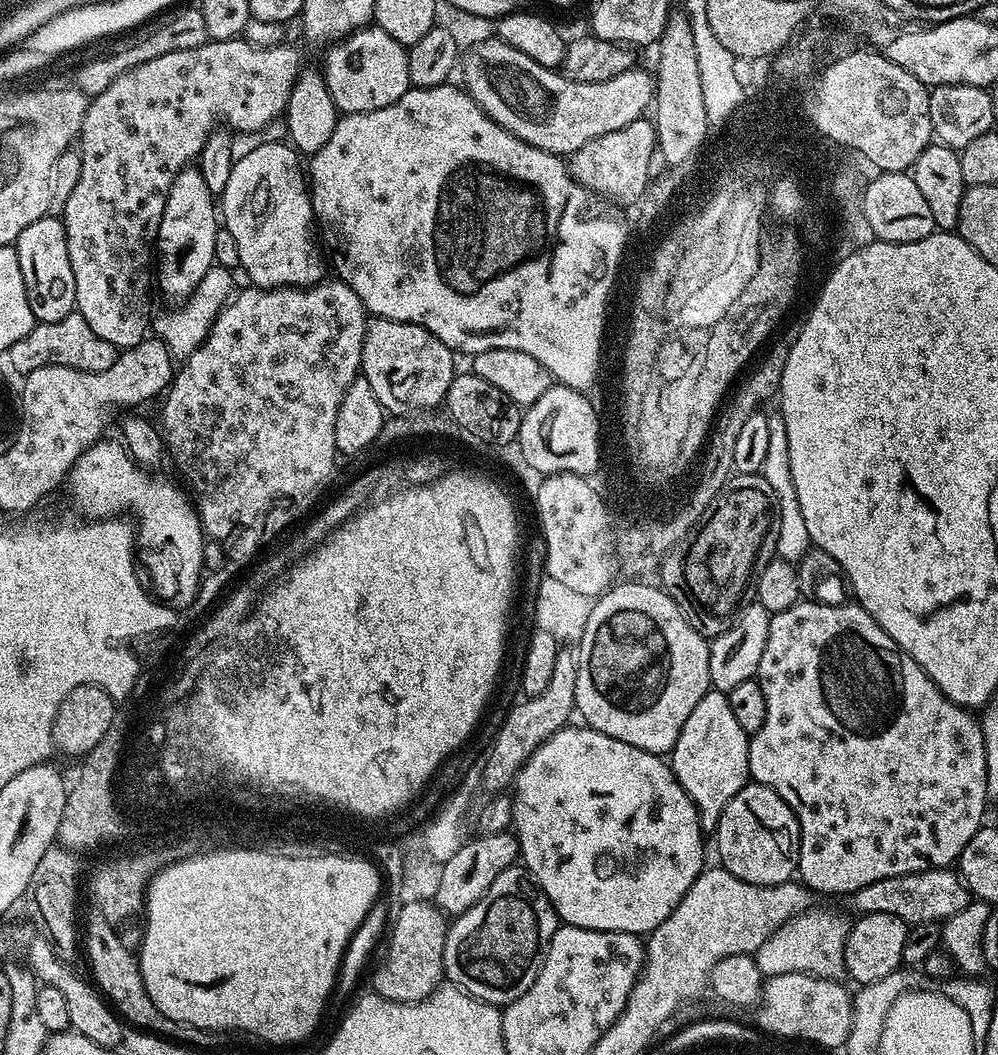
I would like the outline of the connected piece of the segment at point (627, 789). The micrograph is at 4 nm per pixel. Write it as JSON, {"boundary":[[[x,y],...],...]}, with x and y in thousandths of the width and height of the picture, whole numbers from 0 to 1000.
{"boundary":[[[588,688],[573,689],[561,690],[549,701],[544,701],[539,711],[535,711],[528,722],[521,727],[521,733],[515,736],[517,751],[512,752],[512,784],[521,800],[520,814],[523,819],[525,815],[524,822],[535,831],[537,841],[553,856],[553,862],[557,864],[558,869],[564,875],[574,876],[580,880],[585,879],[587,882],[626,883],[644,888],[646,885],[653,884],[665,873],[665,869],[670,868],[677,862],[679,855],[683,855],[687,844],[695,840],[702,824],[706,822],[705,795],[707,792],[701,783],[701,773],[697,770],[695,760],[687,753],[687,749],[683,749],[683,745],[678,741],[672,727],[666,721],[664,724],[661,721],[664,719],[658,714],[639,711],[639,707],[619,703],[619,700],[611,700]]]}

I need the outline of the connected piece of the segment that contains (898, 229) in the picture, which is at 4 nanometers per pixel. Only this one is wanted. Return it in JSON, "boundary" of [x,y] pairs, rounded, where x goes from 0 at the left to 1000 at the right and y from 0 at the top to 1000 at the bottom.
{"boundary":[[[882,163],[864,178],[864,209],[870,211],[873,222],[879,227],[893,231],[920,229],[939,219],[938,211],[916,169],[910,163]]]}

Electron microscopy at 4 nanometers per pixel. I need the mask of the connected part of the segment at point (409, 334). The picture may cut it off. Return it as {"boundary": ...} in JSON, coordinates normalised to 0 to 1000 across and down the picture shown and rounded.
{"boundary":[[[373,301],[369,304],[367,320],[363,324],[361,352],[363,358],[371,362],[371,370],[375,370],[375,377],[379,377],[386,391],[394,394],[409,393],[425,388],[440,388],[448,380],[451,362],[459,353],[456,340],[458,341],[458,338],[453,331],[448,330],[443,323],[435,320],[435,317],[431,317],[431,313],[423,309],[411,305]]]}

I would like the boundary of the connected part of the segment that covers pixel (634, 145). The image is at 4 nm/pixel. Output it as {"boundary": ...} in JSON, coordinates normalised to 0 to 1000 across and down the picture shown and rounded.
{"boundary":[[[642,112],[623,119],[623,123],[611,123],[583,138],[571,149],[573,168],[594,187],[606,186],[609,190],[618,190],[629,193],[644,187],[651,170],[648,167],[648,154],[658,141],[657,123],[654,115]]]}

